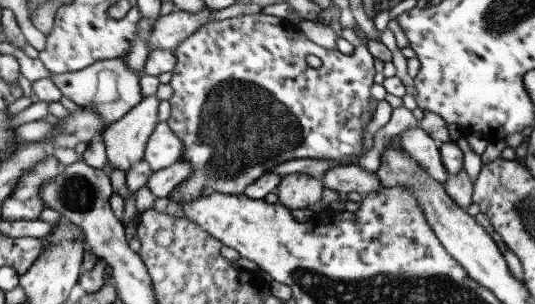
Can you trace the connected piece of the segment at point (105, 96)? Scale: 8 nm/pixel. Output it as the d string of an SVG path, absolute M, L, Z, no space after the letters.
M121 58L100 60L82 68L82 70L49 74L48 77L61 92L61 96L65 96L77 106L94 110L106 126L117 122L122 116L125 116L125 112L134 108L143 99L138 84L145 77L140 71L131 70Z

